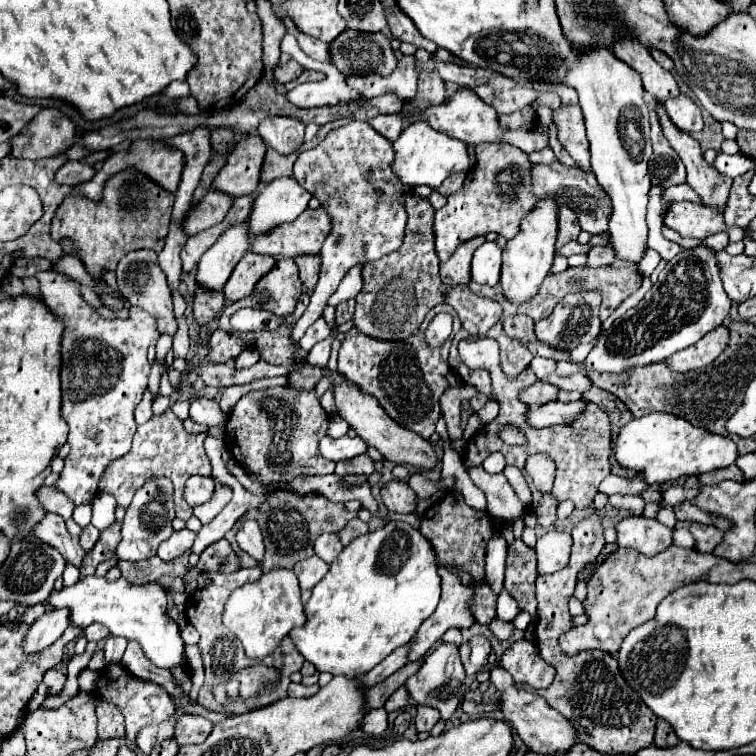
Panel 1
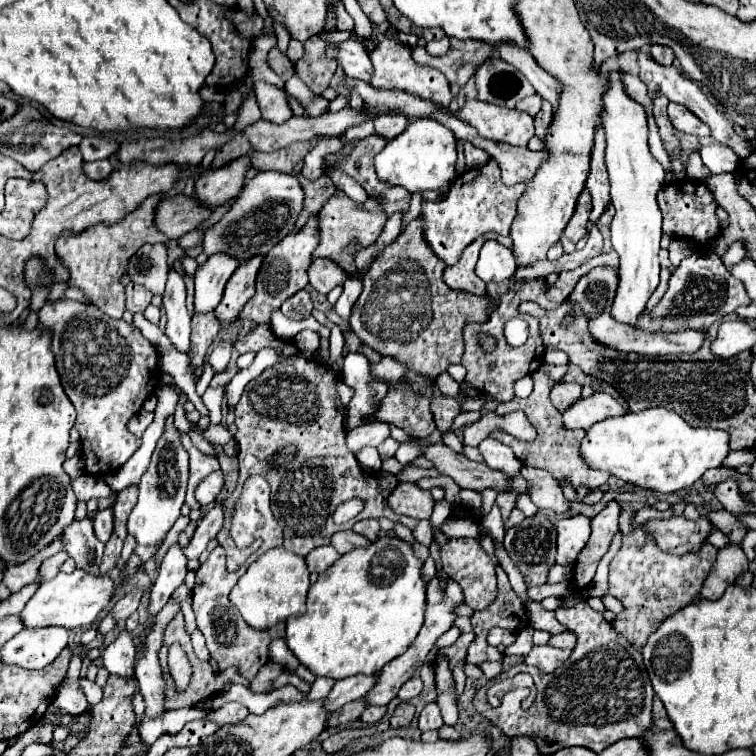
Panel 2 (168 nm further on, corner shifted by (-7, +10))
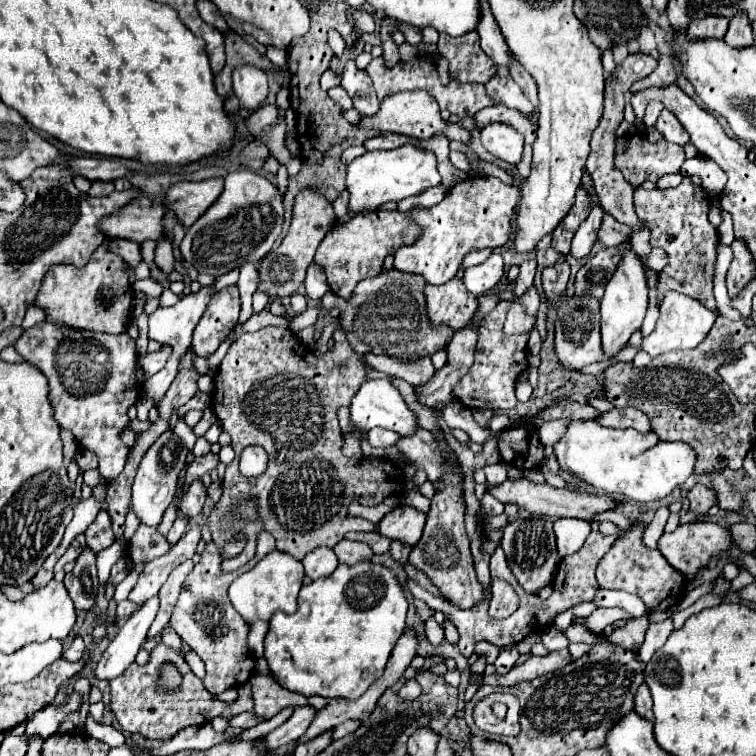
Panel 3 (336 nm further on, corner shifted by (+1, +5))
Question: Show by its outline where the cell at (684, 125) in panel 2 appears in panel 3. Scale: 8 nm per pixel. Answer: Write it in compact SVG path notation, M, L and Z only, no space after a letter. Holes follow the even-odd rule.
M662 110L662 114L658 116L658 122L656 122L656 130L668 142L674 142L674 144L680 144L680 146L690 142L688 132L684 130L684 126L678 122L678 118L670 110Z

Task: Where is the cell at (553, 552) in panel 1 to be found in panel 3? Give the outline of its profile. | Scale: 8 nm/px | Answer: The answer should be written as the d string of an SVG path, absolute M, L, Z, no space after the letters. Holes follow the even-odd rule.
M560 518L554 522L558 556L566 558L582 548L590 534L590 522L580 518Z

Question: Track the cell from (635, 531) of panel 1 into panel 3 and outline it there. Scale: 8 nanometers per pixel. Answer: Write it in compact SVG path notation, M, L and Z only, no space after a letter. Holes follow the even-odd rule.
M690 522L690 524L682 524L674 532L662 534L660 540L658 540L658 550L662 552L662 556L678 572L682 572L688 580L694 578L694 574L698 572L698 568L706 566L712 556L720 556L722 550L728 550L732 546L734 546L734 542L730 538L728 528L724 528L724 526L716 524L716 522Z

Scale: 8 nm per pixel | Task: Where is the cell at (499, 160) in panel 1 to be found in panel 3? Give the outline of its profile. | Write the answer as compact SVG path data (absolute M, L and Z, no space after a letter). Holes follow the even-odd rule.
M480 174L458 182L446 192L444 200L432 208L412 208L410 218L420 226L420 238L408 246L400 246L394 266L404 272L416 272L430 284L448 282L460 268L462 258L472 248L498 248L510 238L514 208L522 196L522 188L504 184L496 176Z

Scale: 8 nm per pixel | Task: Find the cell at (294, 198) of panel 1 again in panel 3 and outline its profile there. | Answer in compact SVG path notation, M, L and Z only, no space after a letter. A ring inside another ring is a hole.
M238 170L224 180L222 196L186 230L180 244L182 256L194 264L200 274L214 278L246 262L258 264L272 250L284 222L284 196L268 178L250 170Z

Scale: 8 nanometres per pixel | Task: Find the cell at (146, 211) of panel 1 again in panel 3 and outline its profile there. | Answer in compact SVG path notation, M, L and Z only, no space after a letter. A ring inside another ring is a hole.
M106 238L104 244L92 254L90 262L82 268L56 264L50 266L44 276L42 288L36 296L36 304L48 312L48 320L54 320L64 326L98 330L108 334L122 334L130 324L130 302L132 286L128 282L128 264L108 250L110 242L116 238Z

